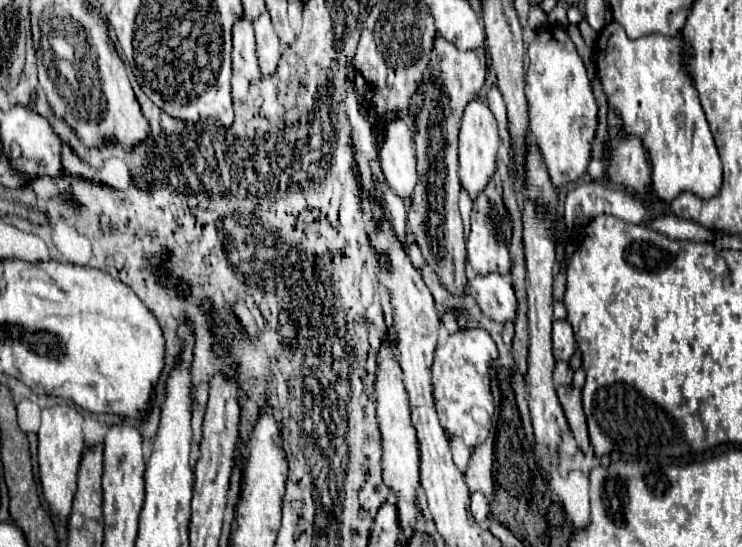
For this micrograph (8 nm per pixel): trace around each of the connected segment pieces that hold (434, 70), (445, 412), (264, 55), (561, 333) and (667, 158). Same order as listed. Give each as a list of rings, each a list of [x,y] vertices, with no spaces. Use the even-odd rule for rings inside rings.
[[[435,37],[429,67],[423,73],[423,81],[431,81],[433,85],[437,85],[437,89],[449,97],[449,107],[451,107],[453,115],[461,117],[465,103],[469,103],[469,99],[473,99],[473,95],[479,95],[483,81],[485,81],[485,73],[487,73],[487,63],[485,63],[483,49],[459,51],[457,47],[453,47],[453,43],[449,43],[441,37]]]
[[[483,329],[459,331],[449,335],[445,345],[435,349],[433,363],[433,397],[437,415],[445,433],[459,435],[469,447],[485,441],[491,429],[493,417],[493,397],[489,391],[489,365],[497,357],[497,347],[493,339]]]
[[[261,15],[255,23],[255,37],[257,37],[257,57],[259,57],[259,65],[265,77],[273,75],[277,69],[277,61],[281,57],[279,53],[279,39],[277,33],[273,31],[271,19],[269,15]]]
[[[554,321],[552,326],[553,353],[557,361],[569,361],[577,343],[567,321]]]
[[[615,21],[603,27],[593,51],[607,101],[623,121],[621,135],[639,137],[645,145],[653,189],[665,203],[671,203],[685,191],[701,199],[711,199],[723,185],[721,159],[693,81],[683,71],[683,55],[687,53],[679,35],[629,39]]]

